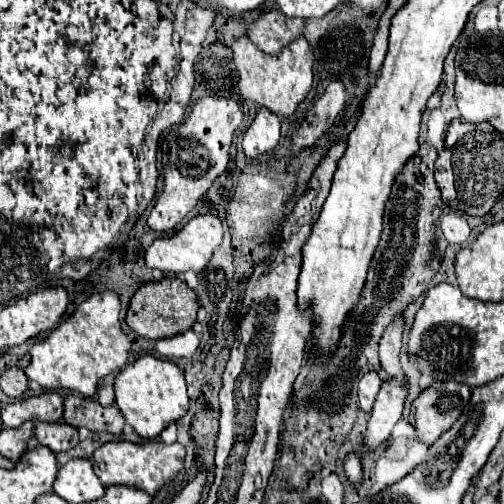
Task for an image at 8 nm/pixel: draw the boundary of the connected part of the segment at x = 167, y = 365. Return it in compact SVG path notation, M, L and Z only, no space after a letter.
M142 356L134 364L128 364L114 380L116 406L124 414L126 422L142 436L156 438L170 422L182 418L188 410L188 394L182 370L170 362L154 356Z

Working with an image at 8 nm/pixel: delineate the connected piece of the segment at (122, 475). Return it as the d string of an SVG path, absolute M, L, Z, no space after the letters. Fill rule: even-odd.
M126 440L120 442L108 442L102 444L94 456L92 466L96 476L102 480L104 488L108 486L136 486L150 496L154 496L158 490L162 490L166 484L172 484L174 478L184 470L184 456L186 448L176 444L164 444L164 442L148 442L148 444L132 444Z

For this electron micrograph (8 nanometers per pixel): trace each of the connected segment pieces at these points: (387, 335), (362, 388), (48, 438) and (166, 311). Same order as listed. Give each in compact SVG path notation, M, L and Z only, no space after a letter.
M396 318L388 330L384 332L382 340L380 340L380 364L384 368L384 382L390 378L402 378L404 372L400 368L400 348L402 348L402 332L404 332L404 322L402 318Z
M368 372L362 380L360 380L360 386L358 386L358 406L362 412L370 414L372 412L372 406L374 406L374 400L376 400L376 394L380 390L382 382L380 382L380 374L378 372Z
M38 422L34 436L42 446L48 446L54 452L68 452L78 444L78 430L74 426L68 426L66 422Z
M162 278L158 282L144 284L132 296L130 308L126 314L126 324L142 338L162 340L190 330L192 324L196 322L196 312L198 312L198 300L194 290L190 290L186 282L178 278Z

